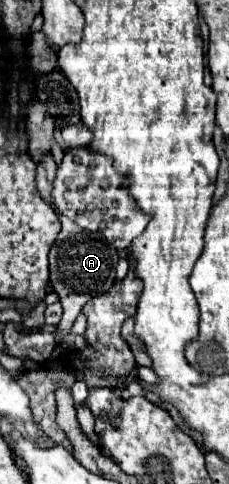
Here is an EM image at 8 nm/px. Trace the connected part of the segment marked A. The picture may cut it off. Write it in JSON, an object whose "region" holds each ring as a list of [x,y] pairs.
{"region":[[[60,216],[60,222],[62,222],[62,230],[50,250],[50,284],[64,308],[64,316],[58,324],[58,330],[64,334],[70,334],[70,328],[78,318],[82,306],[90,298],[94,298],[98,292],[110,290],[110,286],[114,284],[116,264],[120,254],[118,250],[114,250],[114,246],[110,246],[110,242],[106,242],[102,234],[84,230],[66,216]]]}

